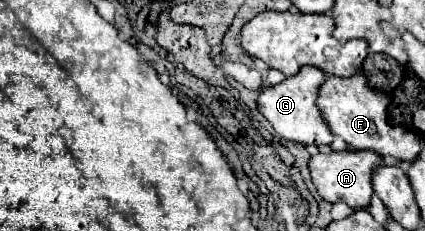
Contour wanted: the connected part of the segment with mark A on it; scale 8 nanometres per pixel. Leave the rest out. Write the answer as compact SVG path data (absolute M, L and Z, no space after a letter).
M343 150L343 152L329 152L317 154L309 158L309 172L311 180L325 202L345 202L353 210L367 208L371 202L371 172L381 164L379 154L371 150Z

